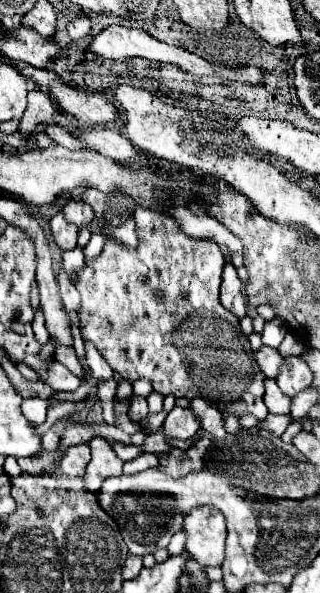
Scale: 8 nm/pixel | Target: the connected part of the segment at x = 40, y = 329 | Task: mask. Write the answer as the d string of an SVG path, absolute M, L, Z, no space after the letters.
M42 309L34 311L34 333L36 333L36 339L42 341L42 345L48 343L50 335L46 331L46 325L44 325L44 313L42 313Z

